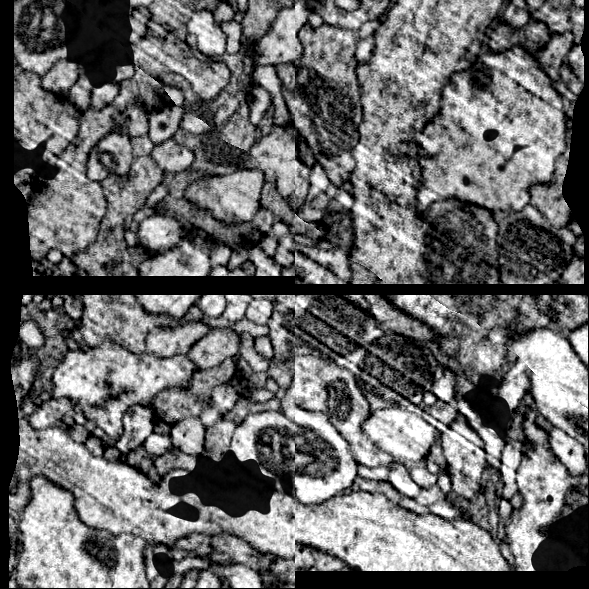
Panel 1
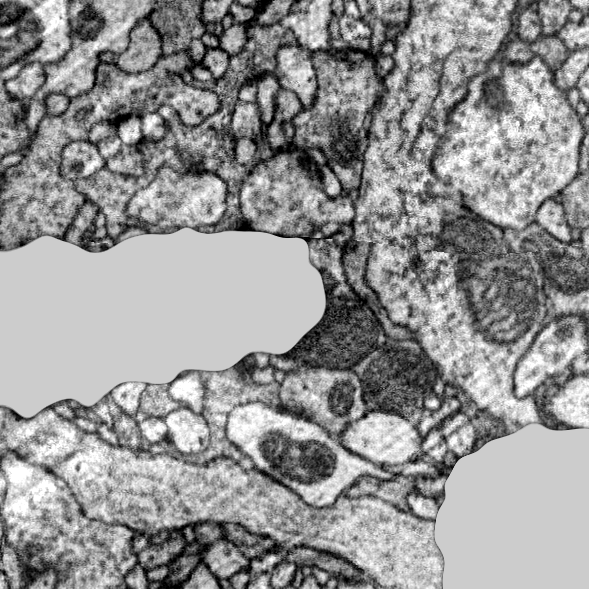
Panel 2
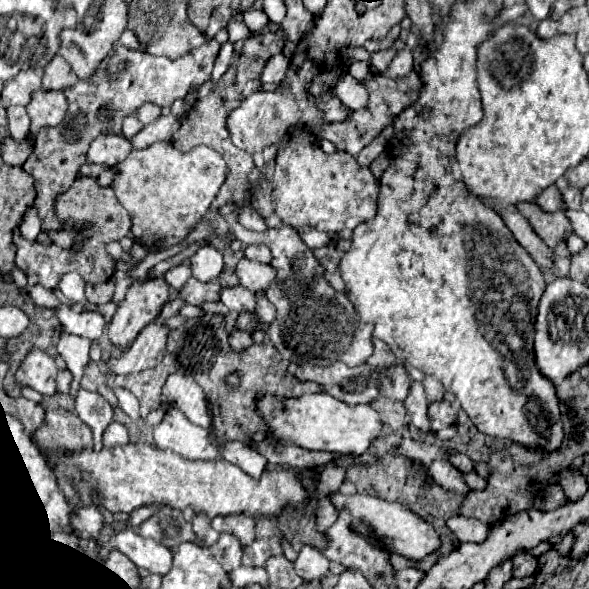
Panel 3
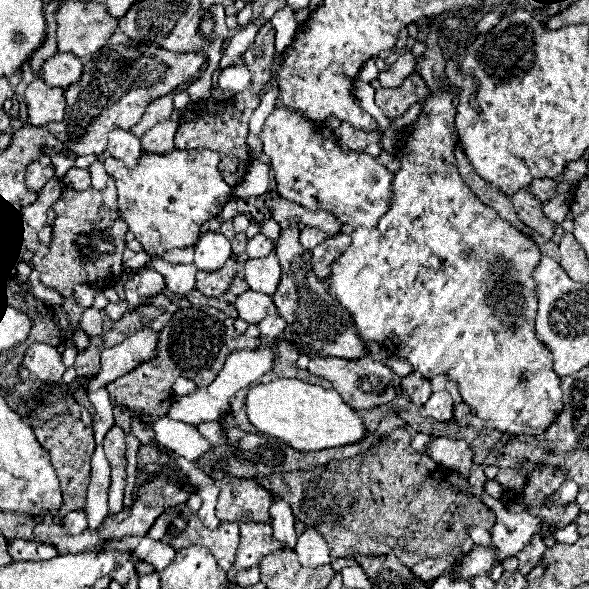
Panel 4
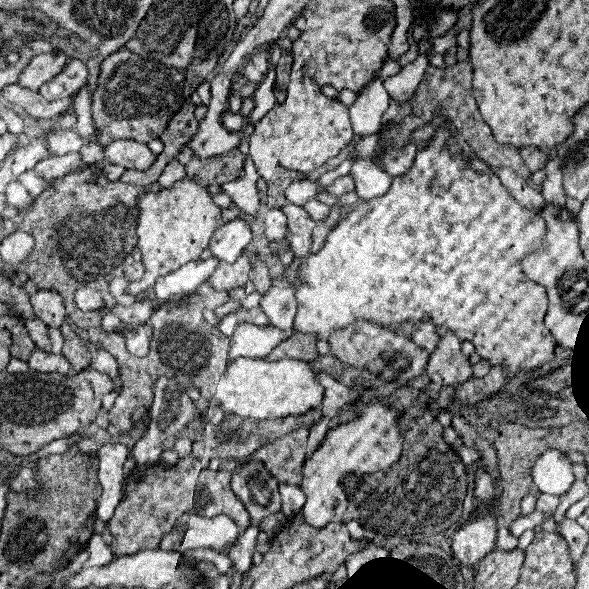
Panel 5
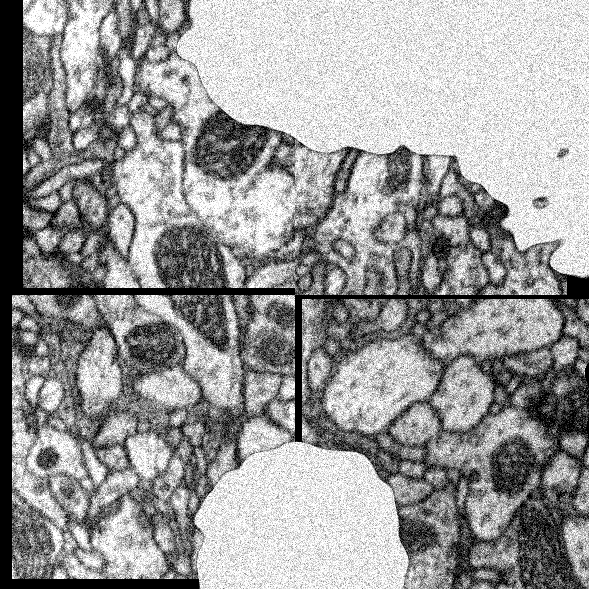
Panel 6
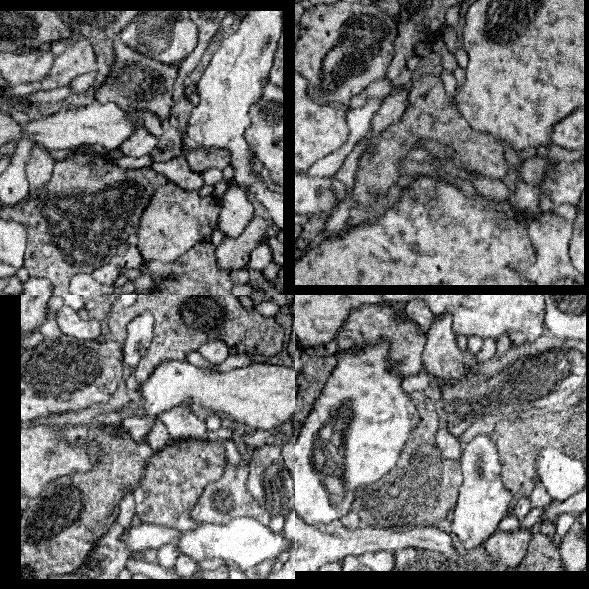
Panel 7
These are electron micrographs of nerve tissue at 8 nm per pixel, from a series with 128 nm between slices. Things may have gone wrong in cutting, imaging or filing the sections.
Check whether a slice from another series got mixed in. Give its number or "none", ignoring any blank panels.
6

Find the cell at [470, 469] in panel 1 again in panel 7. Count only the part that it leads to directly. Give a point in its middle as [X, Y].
[442, 358]

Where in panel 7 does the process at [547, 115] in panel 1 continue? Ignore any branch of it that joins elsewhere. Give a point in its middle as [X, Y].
[534, 47]

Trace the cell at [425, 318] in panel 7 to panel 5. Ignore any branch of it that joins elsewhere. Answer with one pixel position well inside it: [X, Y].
[424, 336]

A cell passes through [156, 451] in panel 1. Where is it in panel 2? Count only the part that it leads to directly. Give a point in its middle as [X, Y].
[153, 430]

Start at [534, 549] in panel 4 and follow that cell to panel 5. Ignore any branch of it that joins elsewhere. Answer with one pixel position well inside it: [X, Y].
[545, 504]

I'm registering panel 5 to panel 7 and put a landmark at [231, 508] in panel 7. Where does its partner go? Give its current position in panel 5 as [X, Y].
[214, 498]

